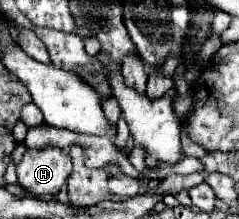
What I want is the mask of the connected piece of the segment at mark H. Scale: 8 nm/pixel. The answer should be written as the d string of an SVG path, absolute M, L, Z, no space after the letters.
M47 147L41 151L27 149L17 165L17 181L33 197L55 197L67 183L69 175L71 157L57 147Z

